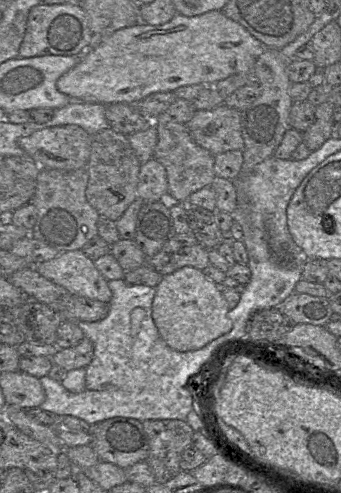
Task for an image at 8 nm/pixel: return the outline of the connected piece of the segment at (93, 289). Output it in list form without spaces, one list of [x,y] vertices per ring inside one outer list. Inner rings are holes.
[[[82,250],[61,252],[53,259],[33,266],[42,276],[79,295],[109,303],[112,292],[94,261]]]

